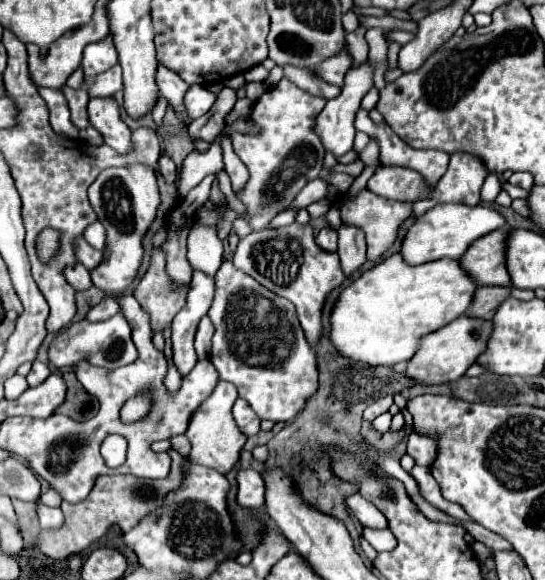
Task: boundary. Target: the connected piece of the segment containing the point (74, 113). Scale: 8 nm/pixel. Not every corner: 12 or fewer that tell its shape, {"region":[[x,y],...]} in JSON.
{"region":[[84,88],[60,90],[68,100],[72,124],[88,128],[86,104],[90,100]]}

